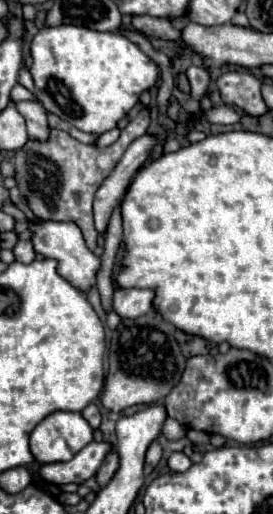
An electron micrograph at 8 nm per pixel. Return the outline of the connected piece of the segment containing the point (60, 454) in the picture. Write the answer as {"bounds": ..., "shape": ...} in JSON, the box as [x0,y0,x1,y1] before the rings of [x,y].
{"bounds":[29,412,93,464],"shape":[[[53,412],[31,432],[29,448],[39,464],[71,460],[93,440],[93,428],[79,412]]]}

